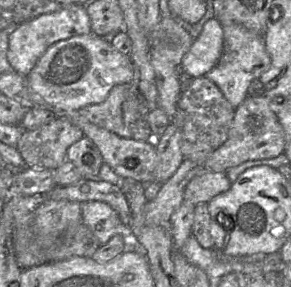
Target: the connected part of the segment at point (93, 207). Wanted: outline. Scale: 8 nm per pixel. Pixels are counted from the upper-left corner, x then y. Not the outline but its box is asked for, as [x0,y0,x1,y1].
[80,201,128,245]

